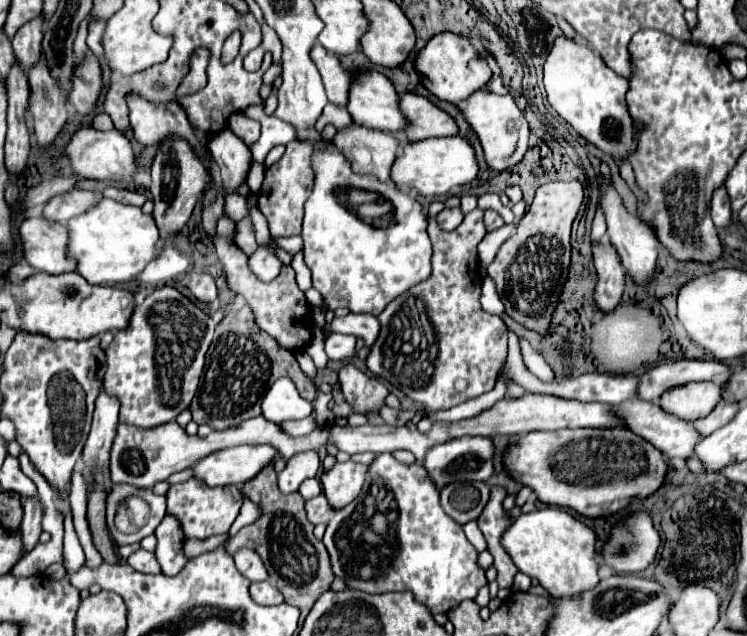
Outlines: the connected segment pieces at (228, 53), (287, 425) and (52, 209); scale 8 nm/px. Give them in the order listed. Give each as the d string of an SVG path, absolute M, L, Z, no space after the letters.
M234 32L234 34L226 40L226 44L224 44L224 56L222 56L222 60L224 60L224 62L230 62L230 60L238 54L240 44L242 44L242 34L240 34L240 32Z
M308 416L308 418L302 418L302 420L282 422L280 428L282 428L288 436L308 436L308 434L316 428L316 422L314 422L312 416Z
M72 190L66 196L56 196L44 206L44 218L52 222L66 224L68 218L80 216L82 212L88 212L94 202L98 202L100 196L90 190Z

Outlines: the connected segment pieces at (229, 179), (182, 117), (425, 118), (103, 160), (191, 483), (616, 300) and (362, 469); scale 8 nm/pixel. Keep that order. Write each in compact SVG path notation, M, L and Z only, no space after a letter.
M224 128L210 138L208 150L222 170L226 192L234 192L234 188L244 182L250 168L252 154L248 146L230 128Z
M130 94L126 102L130 110L130 124L140 144L158 144L162 140L180 136L194 146L194 150L206 164L206 150L198 148L186 110L176 100L170 100L166 104L152 104L142 96Z
M402 94L400 110L406 114L410 126L406 128L408 140L424 140L434 136L456 136L458 126L454 118L434 106L428 98L418 94Z
M80 128L68 144L68 156L72 162L74 174L82 178L90 178L90 180L110 180L114 176L134 176L138 170L138 160L136 160L132 142L118 130L100 132L96 128Z
M188 480L182 484L174 484L168 494L168 514L176 516L182 524L186 538L210 538L214 534L226 534L236 520L242 506L242 492L236 486L218 486L210 488L202 480Z
M600 244L592 246L594 266L598 272L598 282L594 288L594 304L600 312L612 312L620 304L624 290L624 268L618 260L618 252L612 246Z
M336 462L330 470L322 472L322 486L324 494L332 508L342 508L350 504L362 490L366 480L368 466L358 462Z

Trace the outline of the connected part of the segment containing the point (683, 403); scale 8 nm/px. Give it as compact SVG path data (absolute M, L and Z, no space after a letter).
M690 382L662 394L660 406L684 420L708 416L722 400L722 388L714 382Z

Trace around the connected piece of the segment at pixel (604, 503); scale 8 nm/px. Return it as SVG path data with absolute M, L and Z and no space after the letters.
M626 428L530 432L510 446L504 462L508 472L530 486L544 504L566 506L588 518L616 514L628 508L634 498L652 496L668 474L666 456Z

